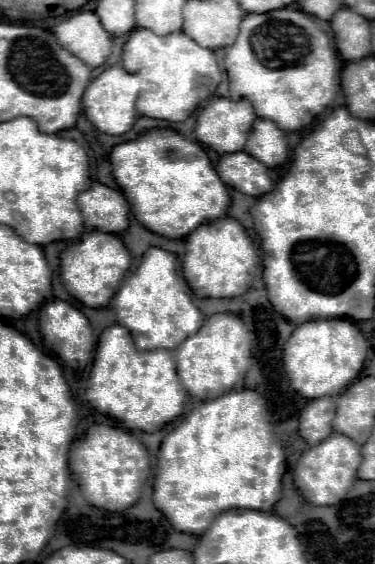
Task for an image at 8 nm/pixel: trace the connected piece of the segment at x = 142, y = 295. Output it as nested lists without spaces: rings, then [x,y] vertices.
[[[159,247],[145,251],[137,271],[129,275],[115,293],[113,307],[117,311],[117,321],[131,331],[139,349],[173,349],[185,337],[193,335],[203,323],[203,315],[187,295],[185,281],[175,271],[175,255]]]

